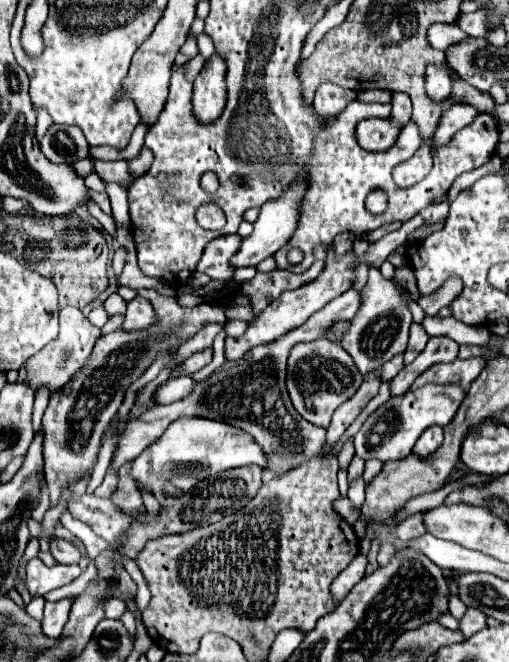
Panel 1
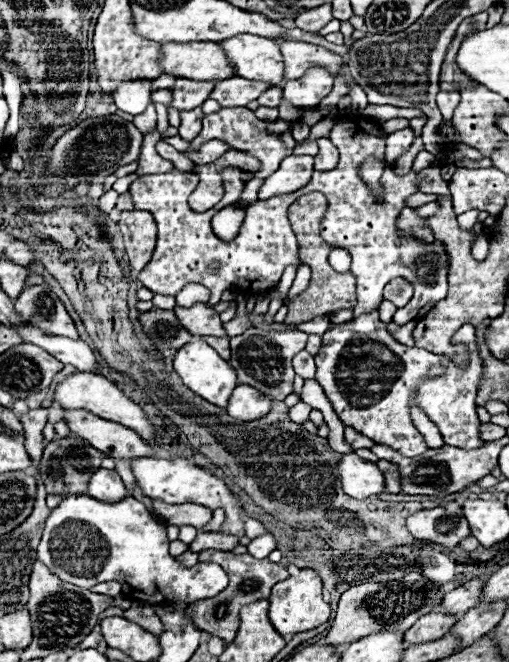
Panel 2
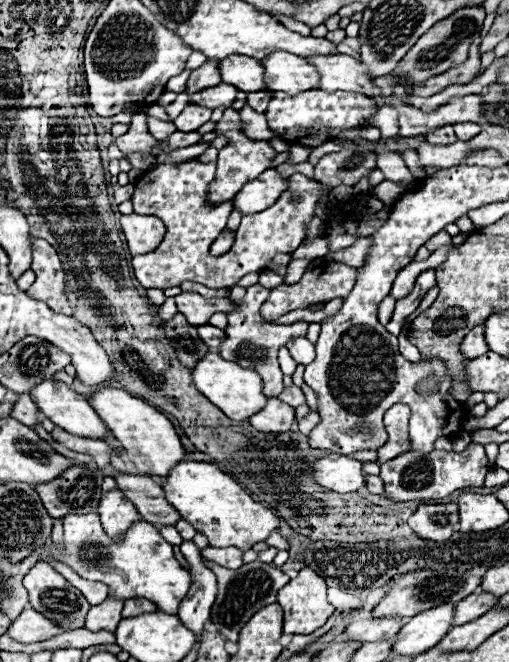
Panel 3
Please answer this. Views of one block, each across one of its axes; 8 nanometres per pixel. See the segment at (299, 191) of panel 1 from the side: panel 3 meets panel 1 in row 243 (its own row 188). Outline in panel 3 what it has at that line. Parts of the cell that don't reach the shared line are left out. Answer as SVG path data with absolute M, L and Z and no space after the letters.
M268 168L264 170L264 174L260 174L260 178L248 182L248 186L244 186L236 194L234 208L238 208L242 214L266 210L268 206L272 206L272 202L276 202L276 198L280 198L286 188L288 178L282 178L276 168Z

